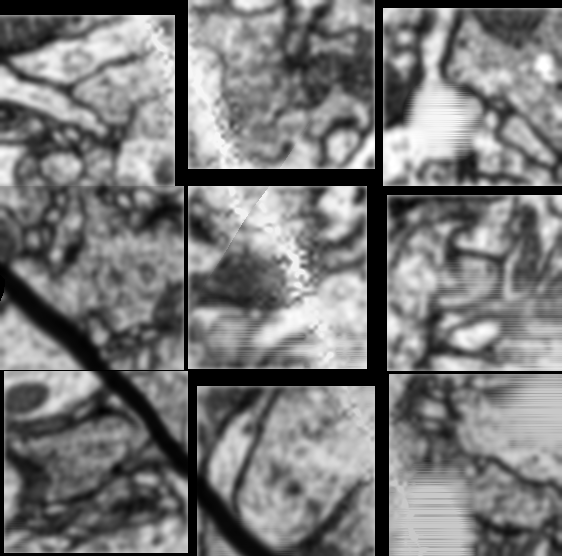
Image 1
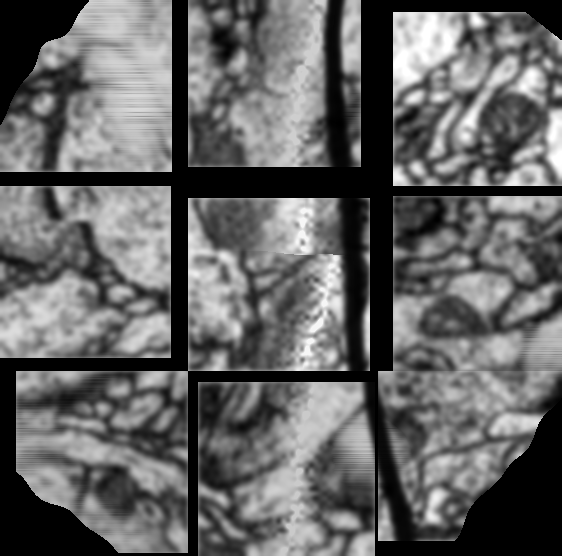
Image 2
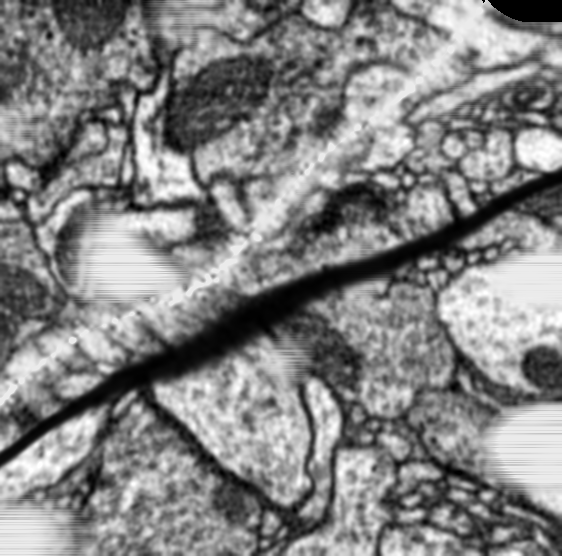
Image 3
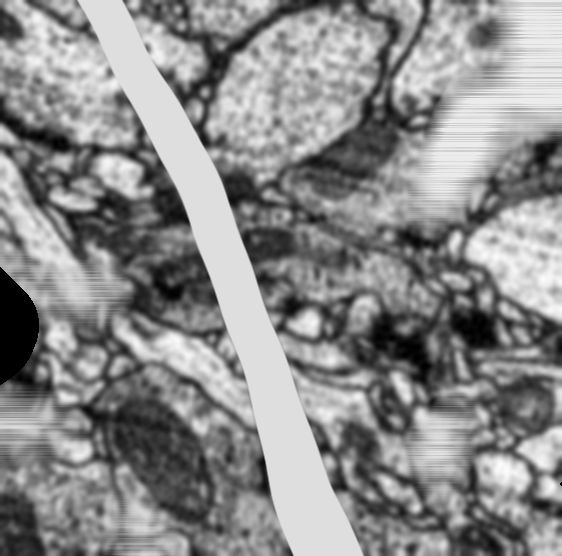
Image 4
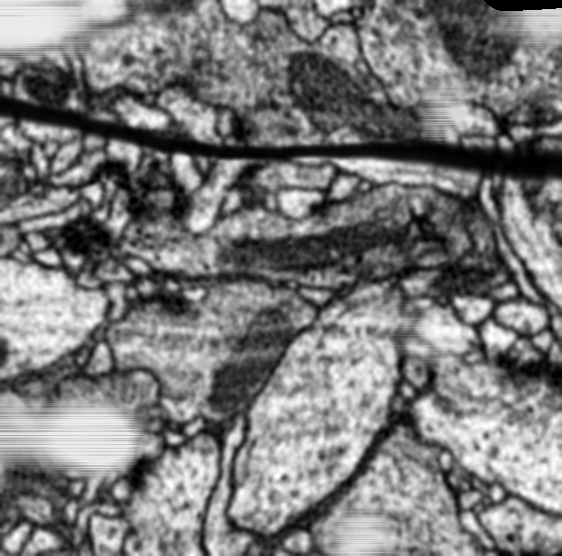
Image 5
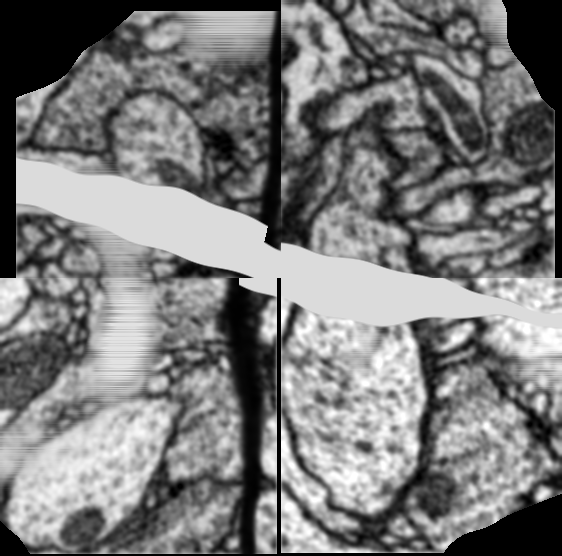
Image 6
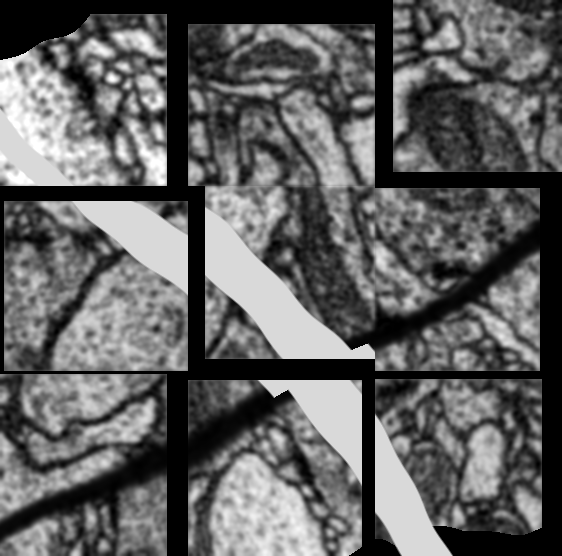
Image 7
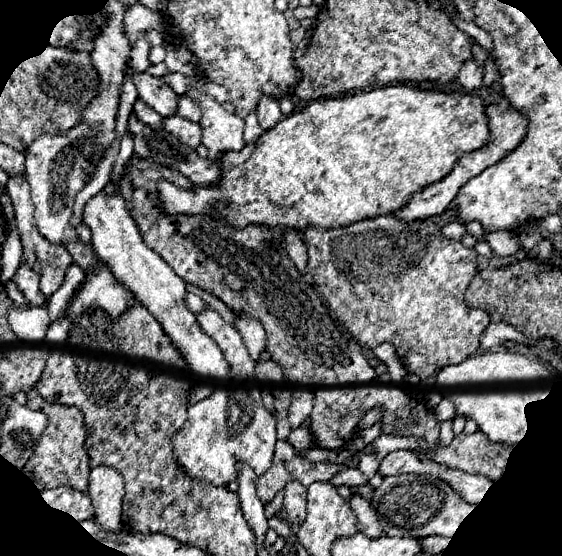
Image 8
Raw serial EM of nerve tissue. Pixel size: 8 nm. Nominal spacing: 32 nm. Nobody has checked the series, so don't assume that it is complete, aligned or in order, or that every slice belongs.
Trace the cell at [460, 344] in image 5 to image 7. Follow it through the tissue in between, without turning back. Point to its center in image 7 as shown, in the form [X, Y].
[162, 166]

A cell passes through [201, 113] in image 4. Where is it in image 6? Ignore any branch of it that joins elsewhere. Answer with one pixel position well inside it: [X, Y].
[456, 336]

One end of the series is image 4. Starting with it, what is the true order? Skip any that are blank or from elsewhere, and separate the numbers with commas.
4, 5, 2, 8, 7, 3, 6, 1

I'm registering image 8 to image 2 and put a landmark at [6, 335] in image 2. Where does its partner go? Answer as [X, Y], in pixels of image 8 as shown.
[238, 14]

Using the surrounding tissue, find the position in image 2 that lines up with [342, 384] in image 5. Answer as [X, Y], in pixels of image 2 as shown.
[147, 235]

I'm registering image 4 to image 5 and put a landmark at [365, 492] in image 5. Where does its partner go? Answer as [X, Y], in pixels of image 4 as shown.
[262, 3]

